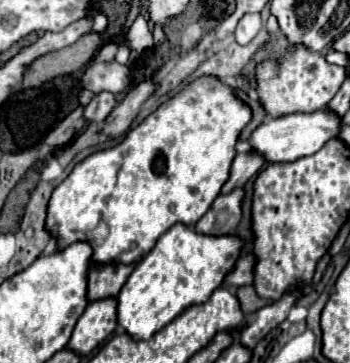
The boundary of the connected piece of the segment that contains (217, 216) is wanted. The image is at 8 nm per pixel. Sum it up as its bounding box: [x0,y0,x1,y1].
[195,188,245,234]

